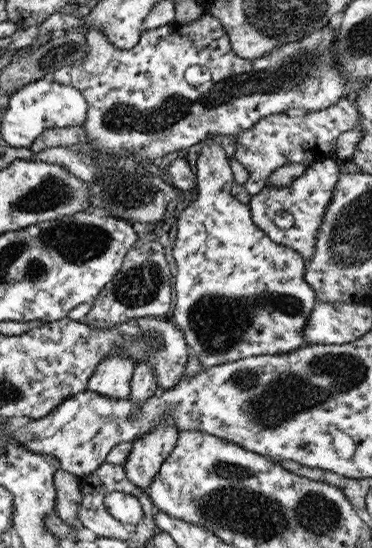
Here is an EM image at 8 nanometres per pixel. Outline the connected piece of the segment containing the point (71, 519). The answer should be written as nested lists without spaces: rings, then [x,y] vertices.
[[[64,470],[54,473],[54,485],[57,490],[56,514],[66,525],[74,527],[76,531],[82,530],[82,524],[78,519],[80,495],[80,477]]]

